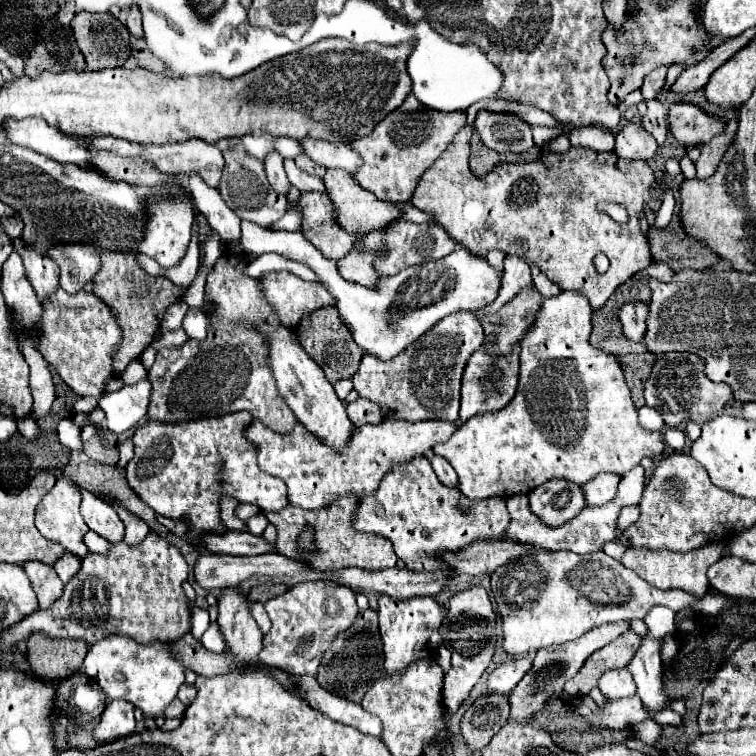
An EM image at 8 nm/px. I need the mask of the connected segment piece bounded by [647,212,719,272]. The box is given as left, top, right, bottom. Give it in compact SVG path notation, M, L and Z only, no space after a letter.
M677 212L673 214L669 226L665 228L658 228L655 224L650 226L647 238L650 252L653 252L653 260L669 264L675 272L681 272L685 268L705 270L719 260L717 254L713 254L703 244L695 242L683 232Z

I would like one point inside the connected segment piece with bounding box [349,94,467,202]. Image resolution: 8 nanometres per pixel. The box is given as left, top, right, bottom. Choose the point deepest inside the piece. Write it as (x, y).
(401, 147)

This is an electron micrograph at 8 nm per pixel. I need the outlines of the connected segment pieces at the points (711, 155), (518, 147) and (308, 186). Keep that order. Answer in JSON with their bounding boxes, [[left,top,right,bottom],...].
[[695,120,737,180],[475,112,535,152],[285,158,325,192]]

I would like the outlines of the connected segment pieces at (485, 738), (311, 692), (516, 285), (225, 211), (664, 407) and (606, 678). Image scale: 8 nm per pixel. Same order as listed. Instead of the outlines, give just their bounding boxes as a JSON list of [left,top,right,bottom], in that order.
[[461,694,509,750],[293,676,381,738],[481,256,531,314],[181,174,241,242],[645,354,733,428],[599,668,635,698]]

